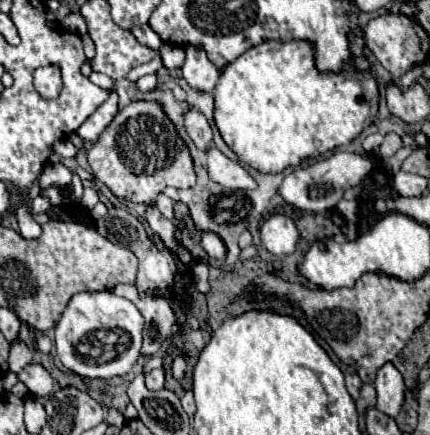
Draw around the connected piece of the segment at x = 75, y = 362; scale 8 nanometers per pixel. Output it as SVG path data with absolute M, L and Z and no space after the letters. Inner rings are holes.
M84 291L84 293L76 293L74 297L70 297L60 321L54 327L54 345L56 345L56 357L60 359L60 363L84 377L90 379L112 379L116 375L126 375L132 365L138 361L140 357L140 347L142 347L142 327L144 327L144 319L138 313L136 305L126 301L124 297L116 297L110 291ZM96 329L122 329L130 335L130 347L128 347L128 367L118 367L118 365L126 365L126 363L118 363L120 359L112 359L108 363L86 363L80 359L80 355L76 353L76 345L80 343L82 337L86 337L88 333L96 331Z

